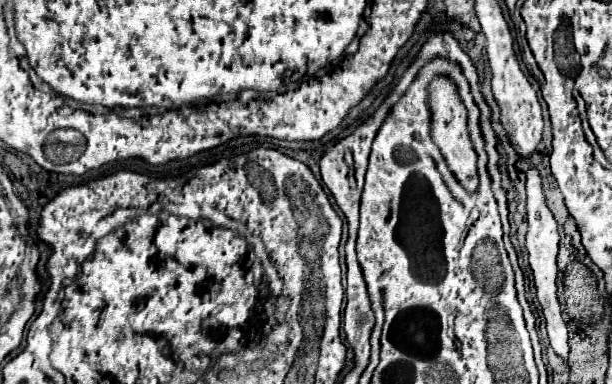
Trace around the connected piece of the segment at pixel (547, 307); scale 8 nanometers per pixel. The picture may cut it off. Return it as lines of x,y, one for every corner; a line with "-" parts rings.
527,169
527,219
529,219
529,231
527,231
527,251
529,251
529,265
533,271
533,281
537,289
537,301
541,305
543,317
545,317
545,327
549,335
549,343
553,351
565,361
569,355
569,345
567,345
567,325
561,317
561,305
557,301
557,251
559,251
559,233
557,233
557,221
553,219
543,191
541,191
541,177
537,169

